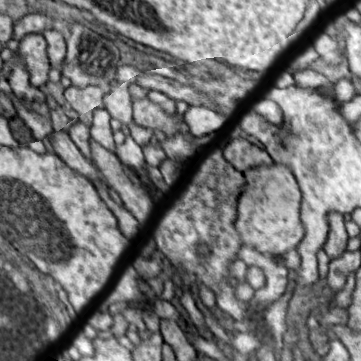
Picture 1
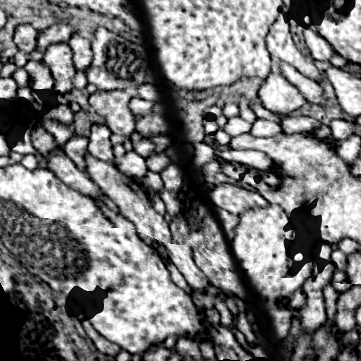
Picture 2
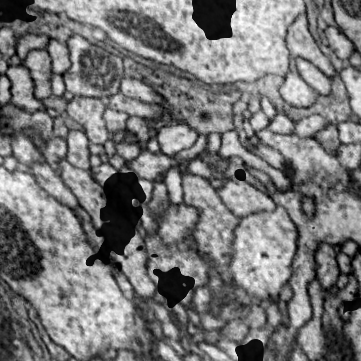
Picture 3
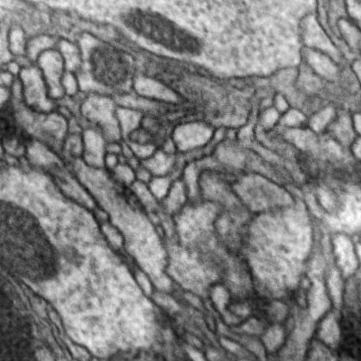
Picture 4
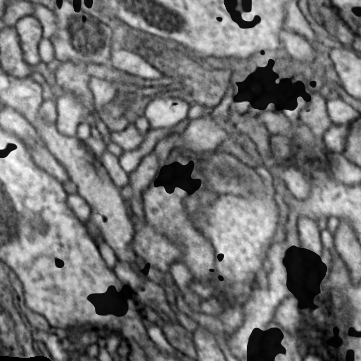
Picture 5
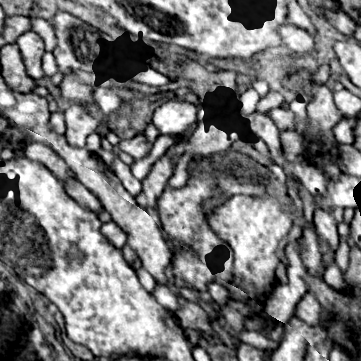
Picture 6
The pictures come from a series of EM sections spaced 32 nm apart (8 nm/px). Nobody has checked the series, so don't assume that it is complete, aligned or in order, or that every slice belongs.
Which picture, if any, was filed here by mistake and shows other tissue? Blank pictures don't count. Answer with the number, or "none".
none

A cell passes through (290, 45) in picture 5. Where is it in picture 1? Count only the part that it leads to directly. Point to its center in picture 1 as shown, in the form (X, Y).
(329, 50)

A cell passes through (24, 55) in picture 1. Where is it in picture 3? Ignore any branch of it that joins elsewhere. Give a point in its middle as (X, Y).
(39, 63)

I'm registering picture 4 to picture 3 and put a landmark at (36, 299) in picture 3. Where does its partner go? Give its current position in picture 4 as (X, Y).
(56, 300)

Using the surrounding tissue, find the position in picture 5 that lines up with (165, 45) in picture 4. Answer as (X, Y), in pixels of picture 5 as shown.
(145, 20)

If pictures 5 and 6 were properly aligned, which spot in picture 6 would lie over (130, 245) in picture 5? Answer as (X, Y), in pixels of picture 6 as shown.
(168, 268)

